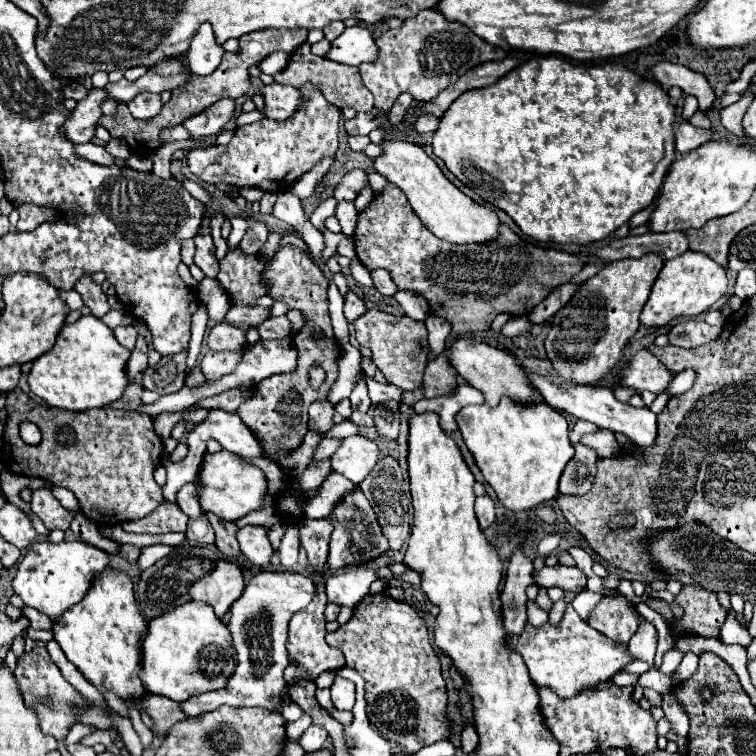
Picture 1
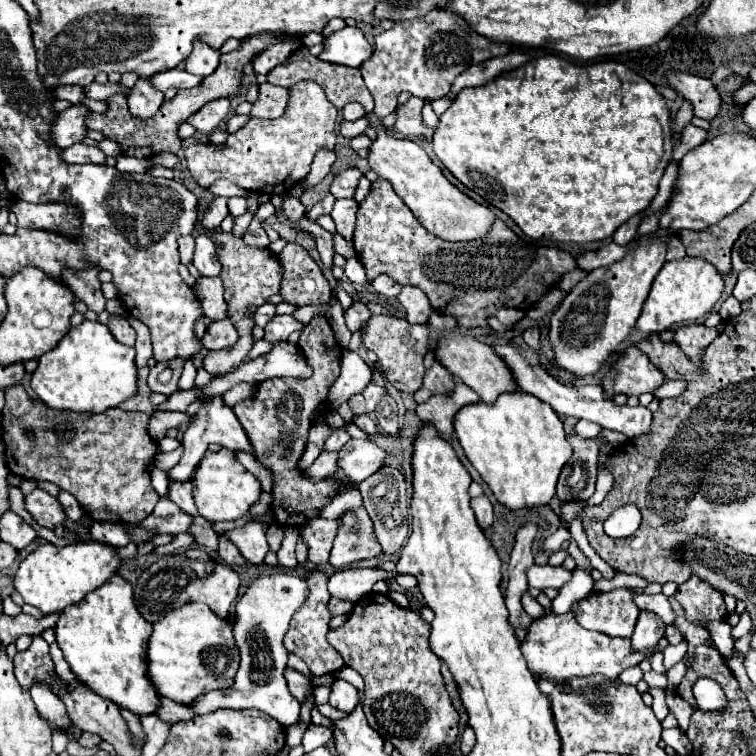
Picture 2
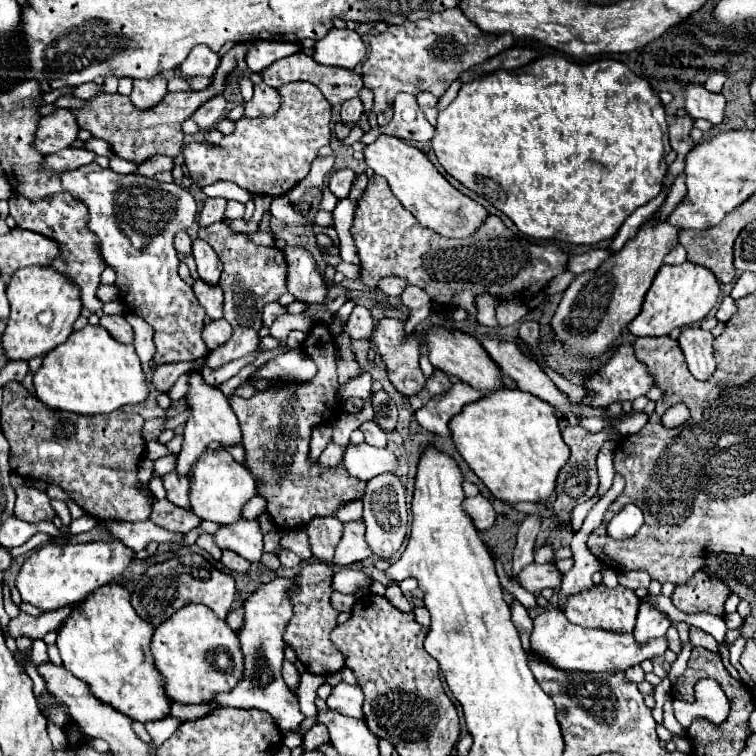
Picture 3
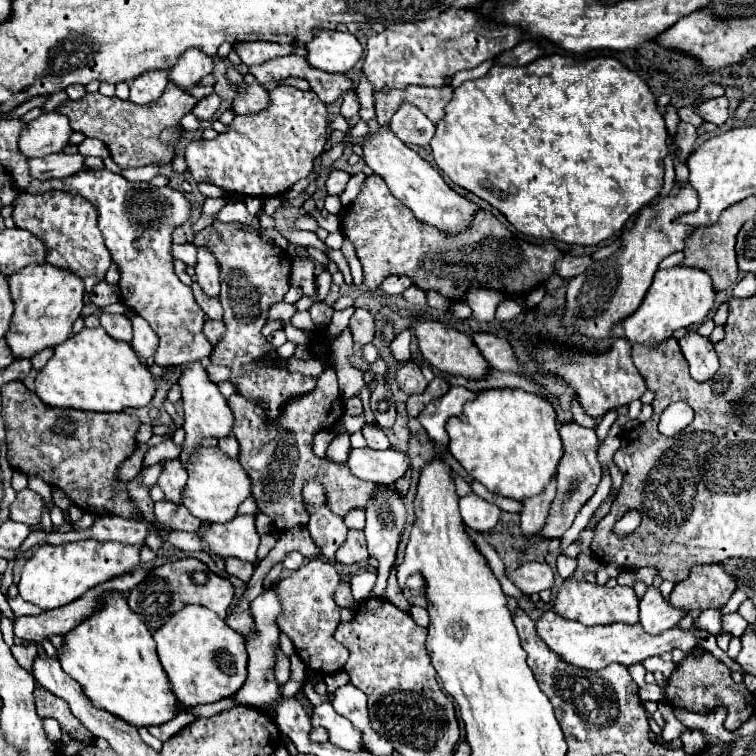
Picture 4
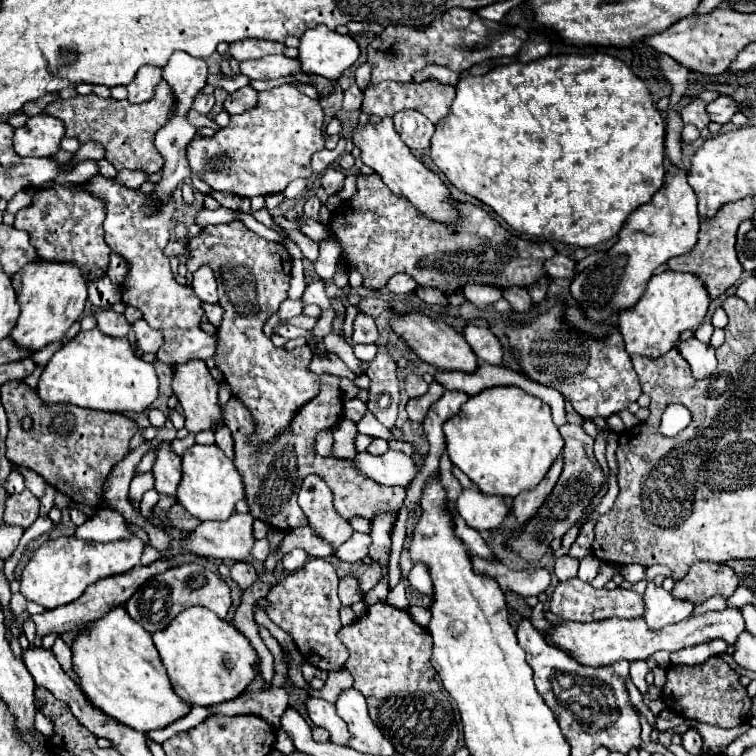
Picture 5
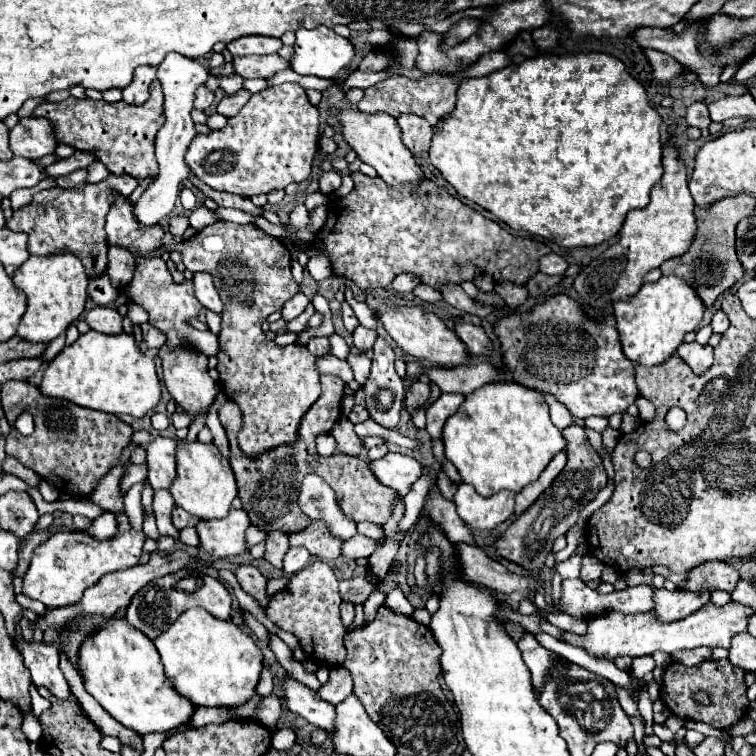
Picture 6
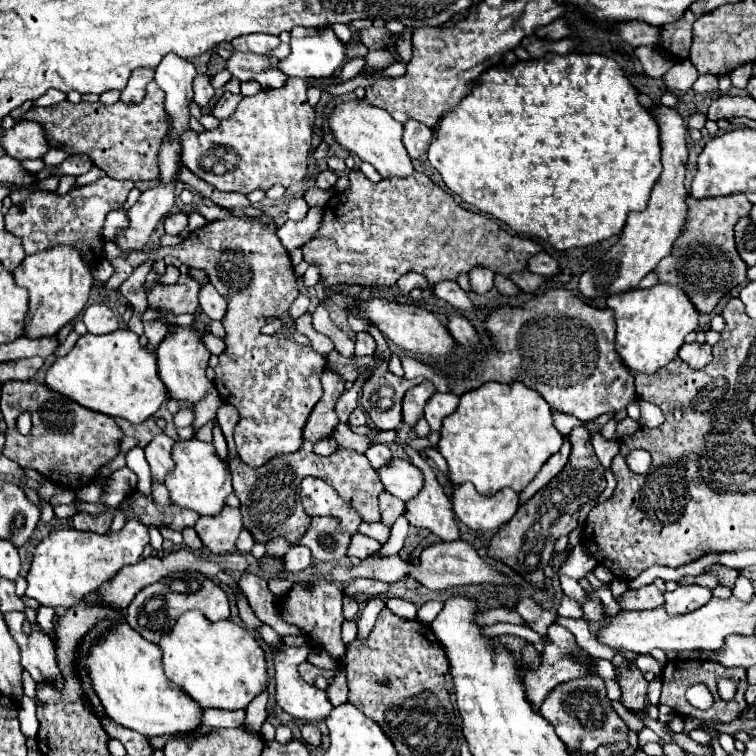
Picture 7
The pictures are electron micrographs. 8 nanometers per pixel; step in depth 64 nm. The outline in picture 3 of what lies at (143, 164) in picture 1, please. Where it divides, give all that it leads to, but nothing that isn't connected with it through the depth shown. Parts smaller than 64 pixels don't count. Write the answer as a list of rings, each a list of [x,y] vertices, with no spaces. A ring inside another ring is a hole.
[[[113,155],[110,157],[109,166],[114,172],[120,173],[120,174],[134,173],[136,169],[138,168],[137,164],[121,159],[120,157],[116,155]]]

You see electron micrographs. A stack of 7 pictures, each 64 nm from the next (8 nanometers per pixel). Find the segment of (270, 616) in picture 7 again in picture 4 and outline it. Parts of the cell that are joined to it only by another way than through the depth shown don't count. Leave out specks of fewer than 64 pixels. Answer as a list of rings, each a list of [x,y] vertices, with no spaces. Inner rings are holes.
[[[226,558],[226,572],[240,578],[242,582],[248,582],[254,574],[254,566],[248,564],[248,562],[236,560],[236,558]]]

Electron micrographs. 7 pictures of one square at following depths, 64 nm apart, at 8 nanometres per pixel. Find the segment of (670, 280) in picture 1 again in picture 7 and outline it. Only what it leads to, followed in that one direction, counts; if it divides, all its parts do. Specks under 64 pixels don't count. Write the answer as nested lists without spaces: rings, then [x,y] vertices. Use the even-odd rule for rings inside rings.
[[[656,284],[646,290],[612,294],[606,298],[616,316],[616,352],[632,374],[652,374],[678,356],[684,336],[698,328],[698,312],[680,288]]]

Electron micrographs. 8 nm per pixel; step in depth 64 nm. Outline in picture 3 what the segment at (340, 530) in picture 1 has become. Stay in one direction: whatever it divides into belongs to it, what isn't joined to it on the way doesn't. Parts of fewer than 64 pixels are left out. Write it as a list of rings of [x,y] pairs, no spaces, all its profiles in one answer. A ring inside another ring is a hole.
[[[348,522],[344,524],[344,536],[340,544],[336,546],[334,564],[338,566],[350,566],[354,562],[362,562],[372,556],[372,550],[368,548],[364,540],[364,522]]]

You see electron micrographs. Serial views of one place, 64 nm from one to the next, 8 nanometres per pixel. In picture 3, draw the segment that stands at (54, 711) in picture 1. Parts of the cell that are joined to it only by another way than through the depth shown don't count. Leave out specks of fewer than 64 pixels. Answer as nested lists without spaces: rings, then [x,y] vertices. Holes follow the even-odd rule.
[[[36,640],[32,644],[32,652],[30,652],[30,658],[26,658],[26,662],[30,664],[44,664],[44,660],[48,660],[48,654],[46,654],[46,644],[42,640]]]

